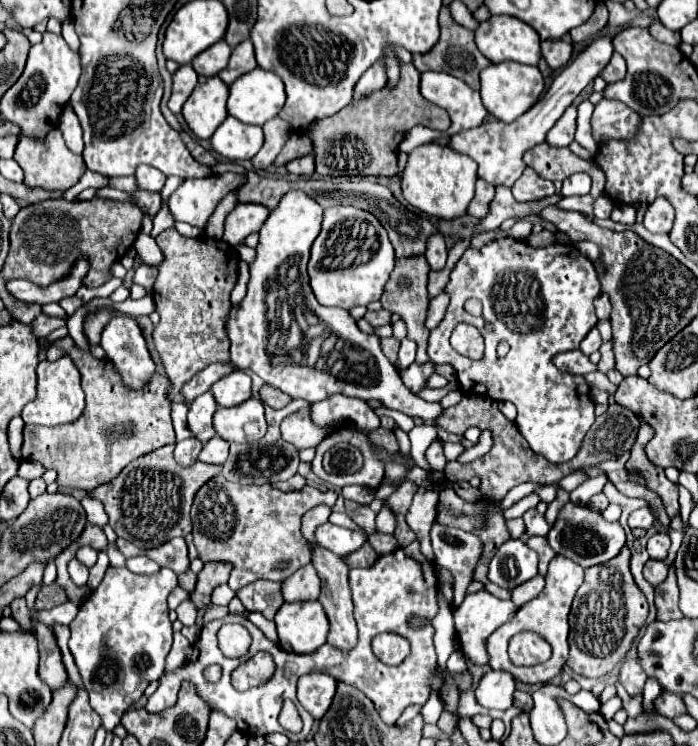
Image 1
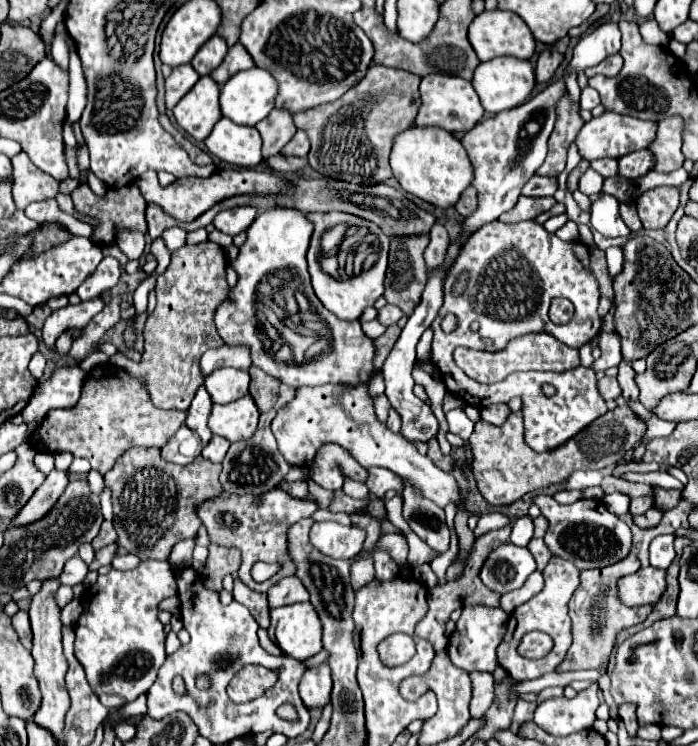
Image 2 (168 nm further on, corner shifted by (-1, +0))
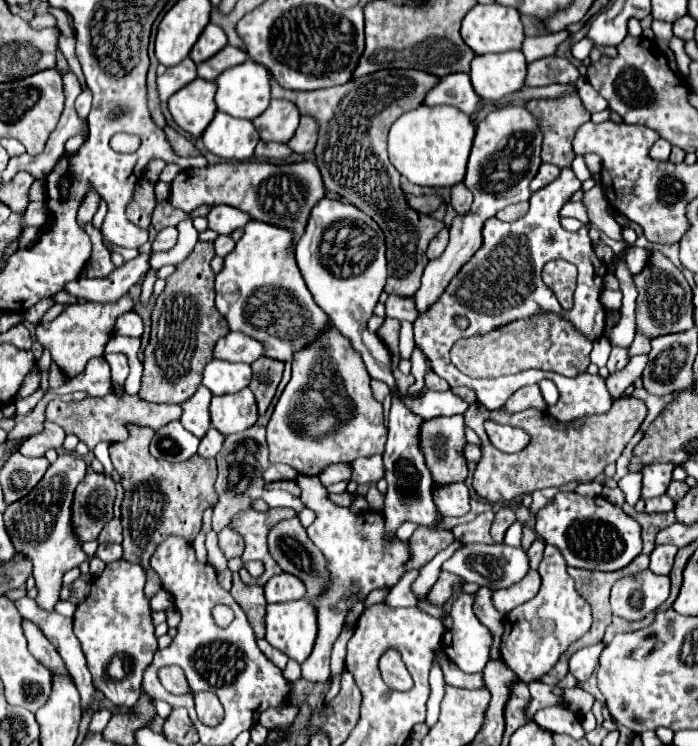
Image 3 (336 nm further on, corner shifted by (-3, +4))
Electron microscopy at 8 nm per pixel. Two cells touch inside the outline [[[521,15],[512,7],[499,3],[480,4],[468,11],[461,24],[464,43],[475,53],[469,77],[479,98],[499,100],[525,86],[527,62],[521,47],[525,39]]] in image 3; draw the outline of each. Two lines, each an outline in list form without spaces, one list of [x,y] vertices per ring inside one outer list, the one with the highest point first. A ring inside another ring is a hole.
[[[477,3],[468,11],[462,21],[460,30],[462,40],[473,50],[475,56],[521,50],[525,34],[520,16],[517,9],[505,7],[499,3]]]
[[[522,50],[474,56],[469,77],[479,98],[499,100],[525,86],[527,62]]]

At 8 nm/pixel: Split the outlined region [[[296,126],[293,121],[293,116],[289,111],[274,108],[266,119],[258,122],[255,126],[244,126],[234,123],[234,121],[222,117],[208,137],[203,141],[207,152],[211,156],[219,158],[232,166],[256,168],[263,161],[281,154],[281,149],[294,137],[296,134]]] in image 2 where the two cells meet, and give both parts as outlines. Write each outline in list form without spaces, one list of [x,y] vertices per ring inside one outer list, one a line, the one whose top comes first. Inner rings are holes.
[[[274,108],[268,117],[258,122],[255,127],[262,138],[264,159],[281,154],[281,149],[294,137],[297,130],[291,113],[277,108]]]
[[[224,116],[214,125],[210,135],[203,143],[205,143],[207,152],[211,156],[215,156],[232,166],[256,168],[264,159],[262,154],[263,142],[258,129],[255,126],[238,125]]]

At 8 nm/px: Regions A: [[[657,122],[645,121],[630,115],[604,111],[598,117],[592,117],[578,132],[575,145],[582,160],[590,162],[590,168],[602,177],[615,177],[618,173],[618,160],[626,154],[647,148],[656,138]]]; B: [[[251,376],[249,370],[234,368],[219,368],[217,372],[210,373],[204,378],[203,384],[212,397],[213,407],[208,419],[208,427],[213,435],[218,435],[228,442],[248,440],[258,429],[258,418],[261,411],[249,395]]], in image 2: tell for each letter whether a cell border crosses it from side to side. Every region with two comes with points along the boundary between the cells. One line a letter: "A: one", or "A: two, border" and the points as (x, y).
A: two, border (617, 160), (610, 157), (601, 157), (588, 161)
B: two, border (248, 394), (231, 402), (213, 404)

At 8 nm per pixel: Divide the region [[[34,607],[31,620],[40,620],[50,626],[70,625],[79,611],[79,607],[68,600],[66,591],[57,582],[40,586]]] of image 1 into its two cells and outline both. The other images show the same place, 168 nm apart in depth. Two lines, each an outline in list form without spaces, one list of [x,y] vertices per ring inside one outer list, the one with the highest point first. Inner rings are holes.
[[[54,582],[49,585],[40,586],[34,607],[37,611],[48,610],[52,607],[62,605],[66,601],[68,601],[66,591],[57,582]]]
[[[68,600],[62,605],[52,607],[48,610],[33,610],[31,620],[40,620],[40,622],[44,622],[45,625],[50,626],[55,624],[68,626],[77,616],[78,611],[79,607]]]

